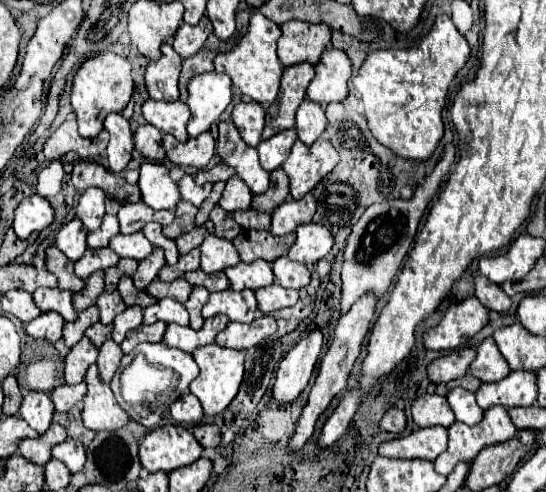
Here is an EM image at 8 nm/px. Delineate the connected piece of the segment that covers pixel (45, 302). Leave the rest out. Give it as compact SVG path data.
M38 288L32 294L36 306L42 312L58 312L64 320L72 322L76 320L76 310L72 308L72 292L68 290L60 290L60 288Z

